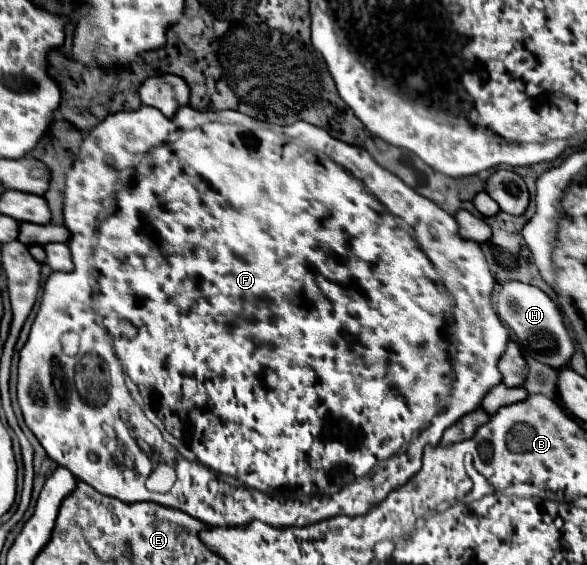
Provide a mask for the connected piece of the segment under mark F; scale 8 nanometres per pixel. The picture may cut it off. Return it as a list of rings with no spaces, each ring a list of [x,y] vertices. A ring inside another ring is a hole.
[[[142,105],[142,106],[141,106],[141,107],[140,107],[140,108],[139,108],[139,109],[138,109],[138,110],[136,110],[136,111],[135,111],[135,110],[133,110],[133,111],[129,111],[129,112],[127,112],[127,111],[123,111],[123,112],[119,112],[119,114],[109,114],[109,116],[107,116],[107,118],[105,118],[105,120],[103,120],[103,122],[101,122],[101,124],[97,124],[97,126],[95,126],[95,128],[93,128],[93,130],[91,130],[91,132],[89,132],[89,134],[87,134],[87,136],[85,136],[85,140],[83,140],[83,144],[81,144],[81,148],[79,148],[79,154],[77,154],[77,158],[75,158],[75,162],[73,162],[73,166],[71,166],[71,170],[69,170],[69,172],[67,172],[67,178],[65,178],[65,192],[63,192],[63,226],[65,226],[65,228],[67,228],[67,230],[69,230],[69,232],[71,232],[71,238],[69,238],[69,242],[67,242],[67,246],[68,246],[68,247],[69,247],[69,249],[70,249],[70,251],[71,251],[71,256],[72,256],[72,260],[73,260],[73,263],[74,263],[74,270],[71,270],[71,272],[53,272],[53,274],[51,274],[51,276],[49,276],[49,278],[47,278],[47,280],[45,280],[45,286],[43,286],[43,296],[41,296],[41,304],[39,304],[39,312],[37,312],[37,316],[35,316],[35,322],[33,322],[33,326],[31,326],[31,332],[29,332],[29,338],[27,338],[27,342],[25,342],[25,346],[23,346],[23,348],[21,348],[21,352],[19,352],[19,374],[17,374],[17,376],[19,376],[19,378],[17,378],[17,400],[19,400],[19,406],[21,406],[21,414],[23,414],[23,420],[25,420],[25,424],[27,424],[27,426],[29,426],[29,430],[31,430],[31,432],[33,432],[33,434],[35,434],[35,438],[37,438],[37,440],[39,440],[39,442],[41,442],[41,446],[43,446],[43,448],[45,448],[45,452],[47,452],[47,456],[49,456],[49,458],[51,458],[51,460],[55,460],[55,462],[57,462],[57,464],[59,464],[59,466],[63,466],[63,468],[67,468],[67,470],[69,470],[69,472],[71,472],[71,474],[73,474],[73,476],[77,476],[77,480],[81,480],[81,482],[87,482],[87,484],[89,484],[89,486],[93,486],[93,488],[95,488],[95,490],[97,490],[97,492],[101,492],[101,494],[105,494],[105,496],[113,496],[113,498],[119,498],[119,500],[121,500],[121,502],[129,502],[129,504],[135,504],[135,502],[155,502],[155,504],[161,504],[161,506],[169,506],[169,508],[175,508],[175,510],[181,510],[181,512],[185,512],[185,514],[189,514],[189,516],[193,516],[193,518],[197,518],[197,520],[201,520],[201,522],[205,522],[205,524],[211,524],[211,526],[223,526],[223,528],[233,528],[233,526],[247,526],[247,524],[251,524],[251,522],[253,522],[253,520],[259,520],[259,522],[263,522],[263,524],[269,524],[269,526],[273,526],[273,528],[281,528],[281,530],[283,530],[283,528],[289,528],[289,526],[299,526],[299,528],[301,528],[301,526],[309,526],[309,524],[317,524],[317,522],[321,522],[321,520],[327,520],[327,518],[333,518],[333,516],[341,516],[341,514],[345,514],[345,516],[361,516],[361,514],[367,514],[367,512],[369,512],[369,510],[371,510],[371,508],[375,508],[375,506],[377,506],[377,504],[379,504],[379,502],[383,502],[383,500],[385,500],[385,498],[387,498],[387,494],[389,494],[389,492],[393,492],[393,490],[397,490],[397,488],[401,488],[401,486],[403,486],[403,484],[405,484],[405,482],[407,482],[407,480],[411,480],[411,478],[413,478],[413,476],[415,476],[415,474],[417,474],[417,472],[419,472],[419,468],[421,468],[421,454],[423,454],[423,450],[425,450],[425,446],[437,446],[437,444],[439,444],[439,440],[441,440],[441,436],[443,436],[443,432],[445,432],[445,428],[449,428],[449,426],[451,426],[451,424],[455,424],[455,422],[457,422],[457,420],[459,420],[459,418],[461,418],[461,416],[465,416],[465,414],[469,414],[469,412],[471,412],[471,410],[475,410],[475,408],[477,408],[477,406],[479,406],[479,404],[481,404],[481,400],[483,400],[483,396],[485,396],[485,394],[487,394],[487,390],[491,390],[491,388],[493,388],[493,387],[494,387],[494,386],[497,386],[497,384],[499,384],[499,382],[501,382],[501,372],[499,372],[499,370],[497,370],[497,362],[499,362],[499,356],[501,356],[501,354],[503,354],[503,350],[505,350],[505,346],[507,346],[507,342],[509,342],[509,334],[507,334],[507,328],[505,328],[505,326],[503,326],[503,324],[501,324],[501,320],[499,320],[499,316],[497,316],[497,314],[495,314],[495,310],[493,310],[493,306],[491,306],[491,290],[493,290],[493,284],[495,284],[495,280],[493,280],[493,274],[491,274],[491,270],[489,270],[489,266],[487,266],[487,260],[485,260],[485,256],[483,256],[483,252],[481,252],[481,248],[479,248],[479,244],[477,244],[477,242],[471,242],[471,240],[463,240],[463,238],[459,238],[459,232],[457,232],[457,222],[455,222],[455,218],[453,218],[453,216],[449,216],[449,214],[447,214],[447,212],[445,212],[445,210],[441,210],[441,208],[439,208],[439,206],[437,206],[437,204],[435,204],[435,202],[431,202],[431,200],[429,200],[429,198],[425,198],[425,196],[421,196],[421,194],[417,194],[417,192],[415,192],[415,190],[413,190],[413,188],[409,188],[409,186],[407,186],[407,184],[405,184],[405,182],[403,182],[403,180],[399,180],[399,178],[397,178],[397,176],[395,176],[395,174],[391,174],[391,172],[389,172],[389,170],[385,170],[385,168],[381,168],[381,166],[379,166],[379,164],[377,164],[377,162],[375,162],[375,160],[373,160],[373,158],[371,158],[371,156],[369,156],[369,154],[367,154],[367,152],[365,152],[365,150],[363,150],[363,148],[359,148],[359,146],[351,146],[351,144],[345,144],[345,142],[341,142],[341,140],[337,140],[337,138],[331,138],[331,136],[329,136],[329,134],[327,134],[327,132],[325,132],[325,130],[321,130],[321,128],[317,128],[317,126],[313,126],[313,124],[309,124],[309,122],[303,122],[303,120],[299,120],[299,122],[295,122],[295,124],[291,124],[291,126],[285,126],[285,128],[283,128],[283,127],[284,127],[284,126],[279,126],[279,125],[277,125],[277,124],[273,124],[273,123],[270,123],[270,122],[267,122],[267,121],[261,121],[261,120],[257,120],[257,119],[254,119],[254,118],[251,118],[251,117],[249,117],[249,116],[247,116],[247,115],[245,115],[245,114],[243,114],[243,113],[240,113],[240,112],[239,112],[239,111],[235,111],[235,110],[221,110],[221,111],[215,111],[215,112],[211,112],[211,111],[198,111],[198,110],[195,110],[195,109],[193,109],[193,108],[191,108],[191,106],[189,106],[189,105],[187,105],[187,106],[182,106],[182,107],[181,107],[181,110],[179,110],[179,114],[177,114],[177,116],[175,116],[175,118],[171,118],[171,119],[169,119],[169,118],[167,118],[167,117],[165,117],[165,116],[164,116],[164,115],[163,115],[163,114],[161,114],[161,112],[159,112],[159,110],[157,110],[157,109],[156,109],[156,108],[153,108],[153,107],[150,107],[150,106],[146,106],[146,105]],[[151,316],[155,316],[155,332],[151,332],[151,328],[149,328],[149,318],[151,318]],[[71,330],[73,330],[73,332],[77,332],[77,334],[79,334],[79,336],[81,336],[81,344],[79,344],[79,354],[75,354],[75,356],[67,356],[67,354],[65,354],[65,352],[63,352],[63,350],[61,350],[61,342],[59,342],[59,340],[61,340],[61,334],[65,334],[65,332],[71,332]],[[115,354],[116,354],[116,356],[117,356],[117,358],[119,358],[119,362],[121,362],[121,366],[123,366],[123,370],[125,370],[125,372],[127,372],[127,376],[129,376],[129,378],[131,378],[131,380],[133,380],[133,384],[135,384],[135,386],[137,386],[137,388],[139,388],[139,394],[141,394],[141,398],[143,398],[143,402],[145,402],[145,404],[147,404],[147,406],[153,406],[153,402],[155,402],[155,414],[157,414],[157,418],[159,418],[159,420],[161,420],[161,422],[163,422],[163,424],[165,424],[165,430],[167,430],[167,432],[171,432],[171,434],[173,434],[173,436],[175,436],[175,438],[179,438],[179,440],[181,440],[181,442],[183,442],[183,444],[185,444],[185,446],[187,446],[187,448],[189,448],[189,450],[191,450],[191,452],[193,452],[193,454],[195,454],[195,458],[197,458],[197,462],[199,462],[199,464],[197,464],[197,462],[195,462],[195,470],[187,470],[187,474],[195,474],[195,478],[183,478],[183,482],[175,482],[175,484],[173,484],[173,488],[171,488],[171,490],[169,490],[169,492],[167,492],[167,494],[157,494],[157,492],[149,492],[149,490],[147,490],[147,488],[145,488],[145,478],[141,478],[141,476],[139,476],[139,474],[137,474],[137,472],[135,472],[135,470],[129,470],[129,468],[127,468],[127,466],[125,466],[125,462],[123,462],[123,452],[121,452],[121,448],[119,448],[119,446],[117,446],[117,440],[115,440],[115,430],[113,430],[113,426],[115,426],[115,420],[117,420],[117,418],[119,418],[119,414],[121,414],[121,400],[123,400],[123,396],[125,396],[125,392],[127,392],[127,388],[125,388],[125,380],[123,380],[123,374],[121,374],[121,366],[119,366],[119,362],[117,362],[117,358],[115,358]],[[343,472],[349,472],[349,474],[353,474],[353,482],[351,482],[351,484],[345,484],[345,486],[343,486],[343,488],[341,488],[341,490],[339,490],[339,492],[335,492],[335,494],[331,494],[331,496],[329,496],[329,494],[323,494],[323,490],[327,490],[327,488],[329,488],[329,486],[331,486],[331,482],[333,482],[333,476],[339,476],[339,474],[343,474]]]

